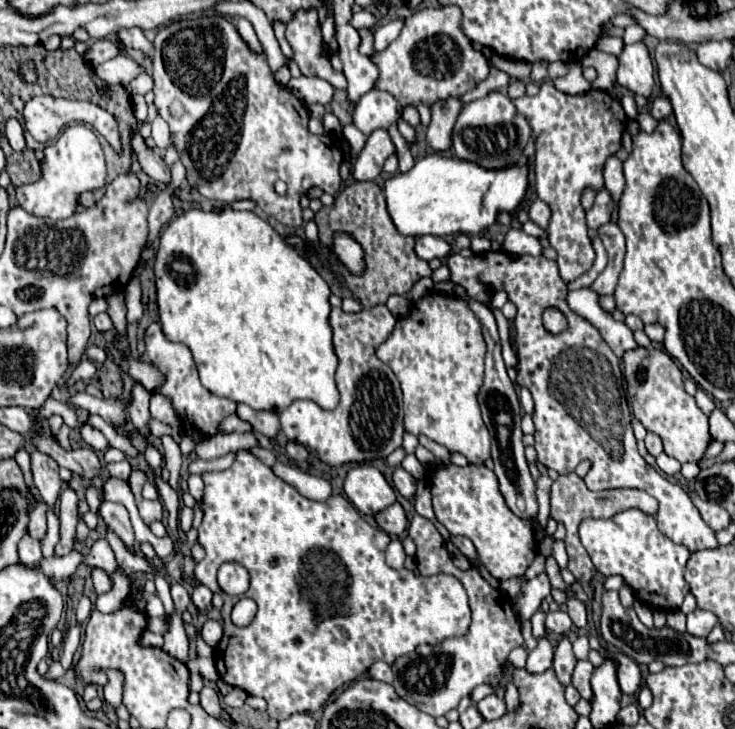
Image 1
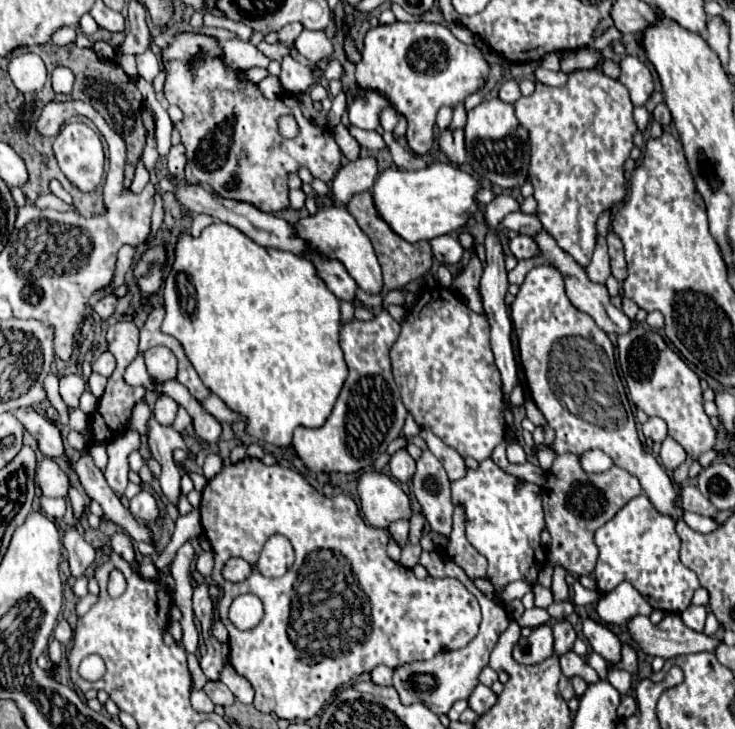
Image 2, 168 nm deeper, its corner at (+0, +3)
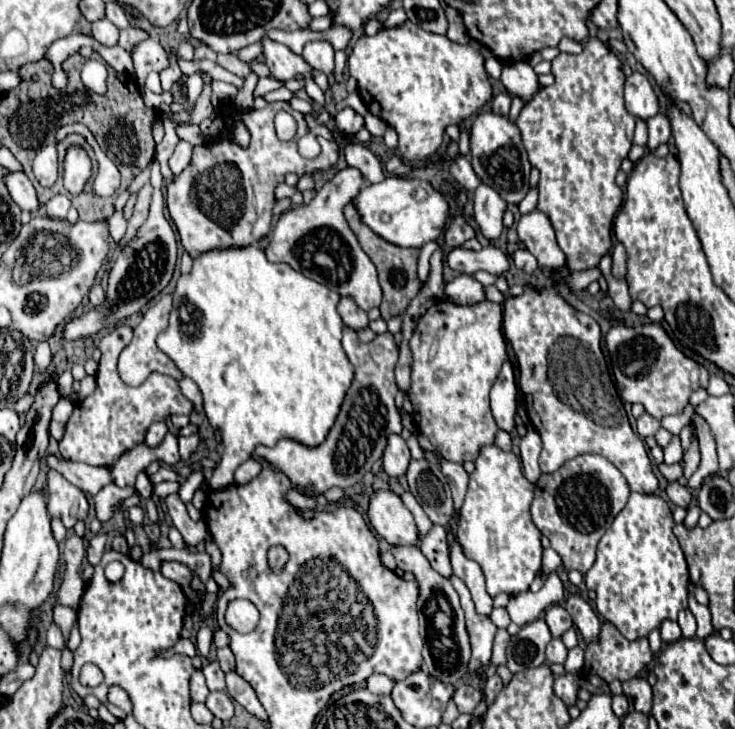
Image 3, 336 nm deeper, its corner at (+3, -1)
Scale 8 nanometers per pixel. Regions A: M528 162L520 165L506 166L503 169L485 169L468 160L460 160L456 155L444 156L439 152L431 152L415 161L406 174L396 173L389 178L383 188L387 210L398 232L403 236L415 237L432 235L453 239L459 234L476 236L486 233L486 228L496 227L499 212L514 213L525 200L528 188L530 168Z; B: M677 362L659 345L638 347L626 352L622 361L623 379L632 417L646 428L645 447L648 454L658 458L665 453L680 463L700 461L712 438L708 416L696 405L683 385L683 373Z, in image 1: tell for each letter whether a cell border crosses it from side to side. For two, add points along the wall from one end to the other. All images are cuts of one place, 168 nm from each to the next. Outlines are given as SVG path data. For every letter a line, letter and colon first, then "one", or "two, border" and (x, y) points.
A: one
B: two, border (648, 432), (651, 431), (660, 438), (663, 452)

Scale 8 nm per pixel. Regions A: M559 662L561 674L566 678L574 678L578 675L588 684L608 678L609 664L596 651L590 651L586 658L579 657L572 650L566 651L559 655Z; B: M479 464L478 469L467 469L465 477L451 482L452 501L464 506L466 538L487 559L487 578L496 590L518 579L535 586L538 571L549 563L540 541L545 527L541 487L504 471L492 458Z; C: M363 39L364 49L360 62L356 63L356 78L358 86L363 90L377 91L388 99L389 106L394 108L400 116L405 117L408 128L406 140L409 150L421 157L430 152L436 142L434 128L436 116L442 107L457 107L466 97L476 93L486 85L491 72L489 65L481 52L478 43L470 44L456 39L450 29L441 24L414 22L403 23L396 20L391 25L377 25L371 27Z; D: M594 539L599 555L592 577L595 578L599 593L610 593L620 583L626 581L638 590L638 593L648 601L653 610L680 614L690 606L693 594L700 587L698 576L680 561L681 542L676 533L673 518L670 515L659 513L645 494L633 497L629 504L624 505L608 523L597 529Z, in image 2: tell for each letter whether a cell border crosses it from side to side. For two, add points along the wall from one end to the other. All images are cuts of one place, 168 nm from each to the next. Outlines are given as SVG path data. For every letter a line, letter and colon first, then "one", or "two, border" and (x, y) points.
A: two, border (585, 658), (586, 662), (601, 679)
B: one
C: one
D: one

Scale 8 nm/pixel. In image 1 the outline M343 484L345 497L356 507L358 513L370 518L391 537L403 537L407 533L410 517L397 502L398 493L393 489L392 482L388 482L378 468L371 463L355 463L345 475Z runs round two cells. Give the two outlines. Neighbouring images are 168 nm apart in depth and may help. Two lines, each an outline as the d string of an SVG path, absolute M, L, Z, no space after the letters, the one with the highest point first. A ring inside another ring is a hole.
M355 463L345 475L343 492L358 513L372 518L373 514L397 502L398 493L383 473L371 463Z
M394 502L391 506L383 508L371 518L375 525L385 530L391 537L403 537L407 533L410 517L405 514L402 505Z

